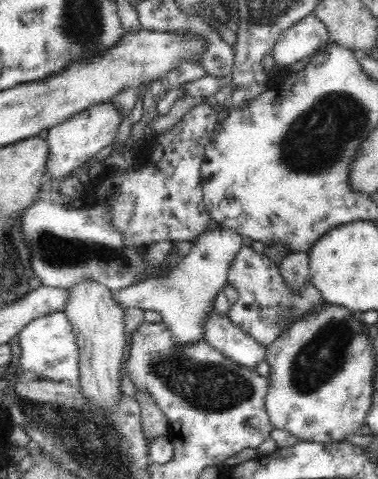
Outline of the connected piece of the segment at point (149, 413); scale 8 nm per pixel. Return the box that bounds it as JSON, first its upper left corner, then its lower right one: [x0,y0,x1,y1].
[136,391,170,454]

